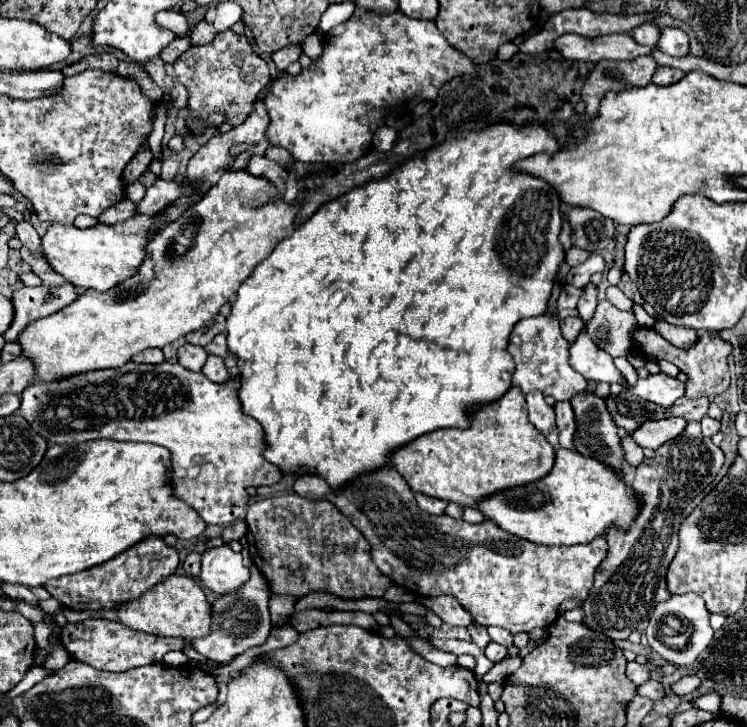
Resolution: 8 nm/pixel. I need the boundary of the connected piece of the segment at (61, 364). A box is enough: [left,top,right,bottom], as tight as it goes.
[19,170,299,382]

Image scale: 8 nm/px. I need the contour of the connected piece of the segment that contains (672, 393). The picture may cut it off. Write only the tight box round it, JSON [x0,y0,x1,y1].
[631,372,685,408]

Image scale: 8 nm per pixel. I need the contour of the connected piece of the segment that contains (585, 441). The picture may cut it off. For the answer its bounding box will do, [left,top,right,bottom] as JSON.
[571,390,623,478]

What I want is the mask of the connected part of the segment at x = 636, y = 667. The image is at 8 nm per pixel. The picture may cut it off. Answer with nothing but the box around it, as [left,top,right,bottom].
[627,662,649,686]

